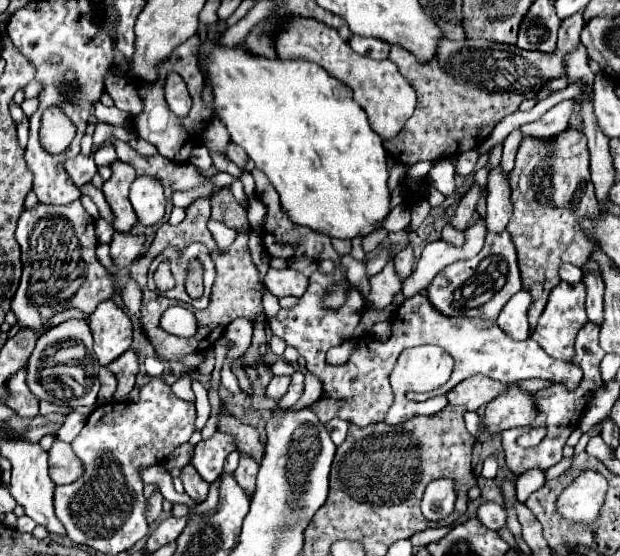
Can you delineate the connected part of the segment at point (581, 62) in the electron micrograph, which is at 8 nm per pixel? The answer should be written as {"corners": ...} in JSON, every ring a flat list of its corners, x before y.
{"corners":[[579,45,571,55,567,55,565,67,567,67,567,79,569,79,569,83,577,81,577,79,583,79,587,91,593,89,593,77,595,75,591,73,591,69,587,65,587,51,585,51,583,45]]}

